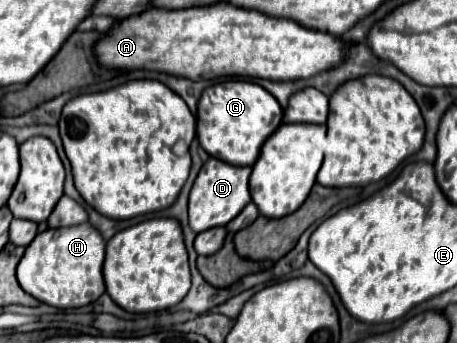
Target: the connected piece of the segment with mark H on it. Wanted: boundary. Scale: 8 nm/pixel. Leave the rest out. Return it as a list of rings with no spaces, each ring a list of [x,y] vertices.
[[[82,223],[78,227],[46,229],[38,233],[38,237],[34,237],[34,241],[26,247],[26,253],[18,265],[18,283],[40,303],[58,309],[90,305],[104,293],[104,249],[106,241],[90,223]]]

